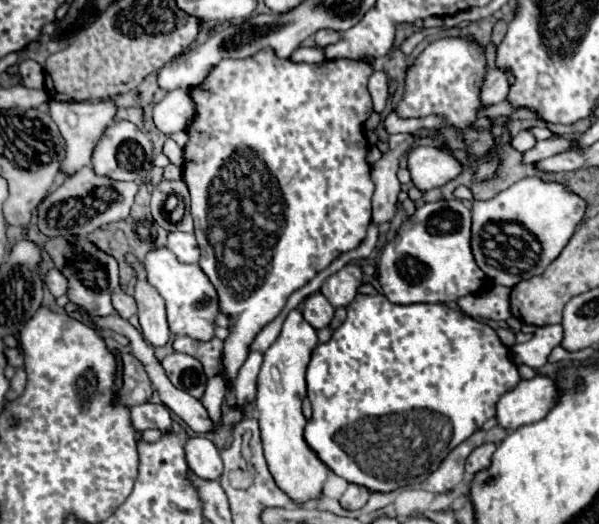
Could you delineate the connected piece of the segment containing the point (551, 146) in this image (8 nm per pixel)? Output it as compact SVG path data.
M543 140L543 142L535 142L533 148L523 152L523 164L533 164L535 160L541 158L549 158L553 154L559 154L563 150L569 148L567 140Z

